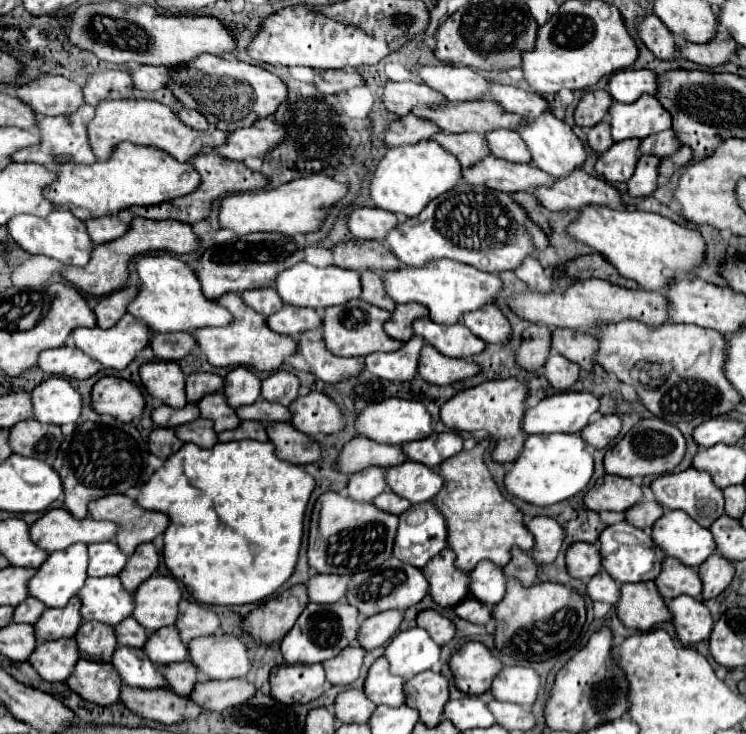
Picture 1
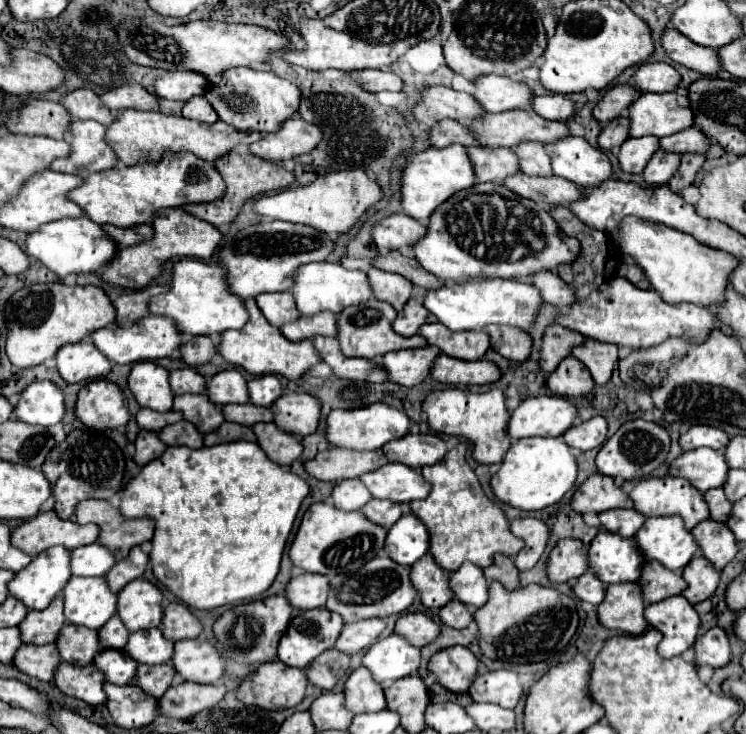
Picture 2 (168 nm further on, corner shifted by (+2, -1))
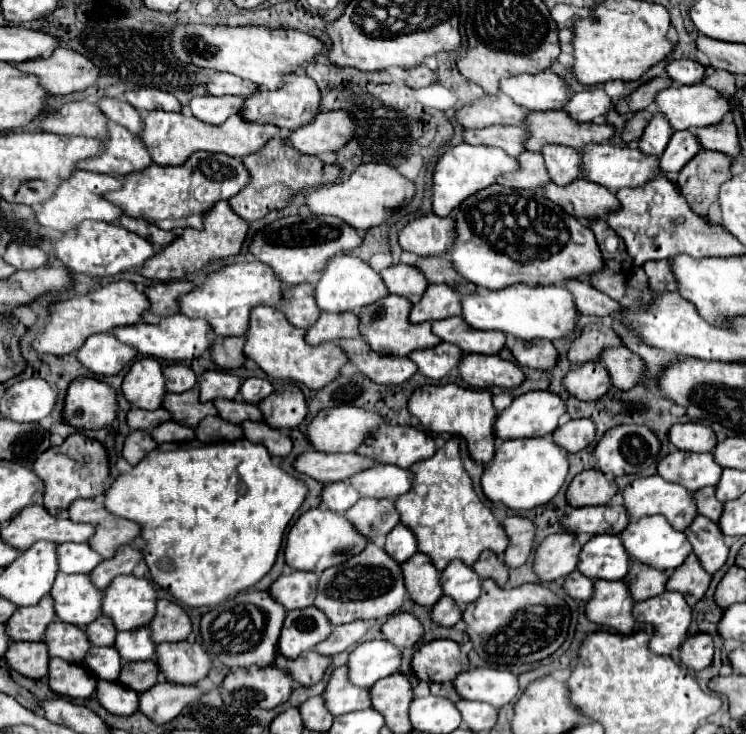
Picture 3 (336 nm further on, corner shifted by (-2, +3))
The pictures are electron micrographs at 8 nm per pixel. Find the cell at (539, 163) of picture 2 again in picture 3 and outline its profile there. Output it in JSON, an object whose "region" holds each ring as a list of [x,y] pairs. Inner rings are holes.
{"region":[[[547,144],[547,146],[543,146],[541,154],[545,158],[547,174],[555,184],[565,186],[567,182],[573,182],[575,178],[581,176],[577,150],[561,146],[561,144]]]}

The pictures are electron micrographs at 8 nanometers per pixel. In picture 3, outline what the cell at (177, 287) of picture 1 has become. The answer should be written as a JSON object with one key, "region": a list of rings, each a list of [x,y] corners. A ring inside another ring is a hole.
{"region":[[[241,262],[241,264],[227,264],[209,272],[203,284],[195,286],[187,294],[181,294],[177,304],[181,314],[189,318],[203,318],[215,334],[241,336],[247,330],[249,310],[257,304],[279,306],[279,290],[281,282],[271,274],[267,266],[263,266],[261,262]]]}

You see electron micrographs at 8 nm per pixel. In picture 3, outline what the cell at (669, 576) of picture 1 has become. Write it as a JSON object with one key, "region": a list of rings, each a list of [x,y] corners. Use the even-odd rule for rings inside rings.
{"region":[[[637,560],[631,562],[631,570],[625,578],[627,586],[631,586],[631,594],[635,594],[635,602],[663,594],[667,590],[667,580],[669,576],[663,570],[657,570]]]}

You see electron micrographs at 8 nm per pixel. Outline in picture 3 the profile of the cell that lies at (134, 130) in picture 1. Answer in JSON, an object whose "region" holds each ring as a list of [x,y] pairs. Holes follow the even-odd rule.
{"region":[[[151,110],[143,116],[143,130],[139,134],[139,140],[145,144],[145,148],[151,154],[151,160],[155,164],[175,166],[175,164],[183,164],[197,150],[223,152],[227,156],[247,156],[247,154],[259,150],[265,142],[277,138],[279,132],[281,130],[277,126],[269,126],[269,124],[261,126],[261,124],[245,122],[239,114],[227,118],[219,126],[213,126],[213,124],[205,124],[201,120],[195,120],[193,116],[183,116],[181,112],[173,114],[173,112]]]}

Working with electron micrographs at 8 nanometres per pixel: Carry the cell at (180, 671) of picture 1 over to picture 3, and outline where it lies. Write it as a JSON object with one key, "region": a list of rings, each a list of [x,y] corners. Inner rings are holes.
{"region":[[[153,660],[125,662],[119,674],[119,682],[123,682],[123,686],[131,686],[131,690],[139,692],[147,692],[149,688],[153,688],[157,684],[157,678],[159,678],[159,666]]]}

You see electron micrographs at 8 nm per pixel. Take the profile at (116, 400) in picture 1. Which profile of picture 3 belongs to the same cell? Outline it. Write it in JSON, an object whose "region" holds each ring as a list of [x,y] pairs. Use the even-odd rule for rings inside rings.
{"region":[[[77,378],[65,398],[63,420],[79,430],[99,430],[117,418],[117,392],[97,378]]]}

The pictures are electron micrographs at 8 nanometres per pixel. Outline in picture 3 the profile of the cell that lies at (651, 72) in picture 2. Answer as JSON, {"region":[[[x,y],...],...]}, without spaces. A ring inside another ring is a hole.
{"region":[[[673,60],[665,66],[667,76],[675,82],[675,84],[695,84],[701,82],[705,68],[699,62],[693,60]]]}

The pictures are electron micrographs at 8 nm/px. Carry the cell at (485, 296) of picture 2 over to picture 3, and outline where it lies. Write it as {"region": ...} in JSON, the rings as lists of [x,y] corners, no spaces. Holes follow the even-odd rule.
{"region":[[[513,284],[503,290],[487,290],[477,288],[471,294],[463,294],[461,302],[461,318],[477,330],[499,330],[511,334],[521,340],[555,340],[567,336],[577,322],[577,310],[573,306],[573,298],[565,286],[549,284],[549,286],[531,286],[531,284]]]}

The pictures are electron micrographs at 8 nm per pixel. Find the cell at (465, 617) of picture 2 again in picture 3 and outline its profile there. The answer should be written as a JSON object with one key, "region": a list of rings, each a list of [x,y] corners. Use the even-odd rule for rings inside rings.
{"region":[[[443,596],[435,604],[431,616],[439,626],[455,626],[463,618],[463,610],[459,608],[459,604],[451,596]]]}

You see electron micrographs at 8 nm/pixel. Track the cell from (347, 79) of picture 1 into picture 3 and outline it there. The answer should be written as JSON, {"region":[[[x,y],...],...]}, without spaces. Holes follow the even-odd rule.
{"region":[[[415,66],[409,72],[409,78],[405,80],[405,84],[409,88],[421,88],[421,86],[429,86],[429,84],[435,84],[435,72],[425,68],[425,66]]]}

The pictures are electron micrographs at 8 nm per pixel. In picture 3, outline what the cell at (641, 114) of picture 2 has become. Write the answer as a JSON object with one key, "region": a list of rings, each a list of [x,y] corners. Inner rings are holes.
{"region":[[[705,84],[671,86],[655,96],[655,104],[655,114],[665,116],[675,132],[711,126],[729,112],[729,102]]]}

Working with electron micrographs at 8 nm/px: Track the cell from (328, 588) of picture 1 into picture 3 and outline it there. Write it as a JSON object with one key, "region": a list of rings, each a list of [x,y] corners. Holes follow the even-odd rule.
{"region":[[[291,572],[289,576],[279,576],[273,586],[271,586],[271,596],[285,606],[285,610],[295,610],[295,608],[307,608],[315,602],[317,596],[317,584],[319,576],[315,572]]]}

